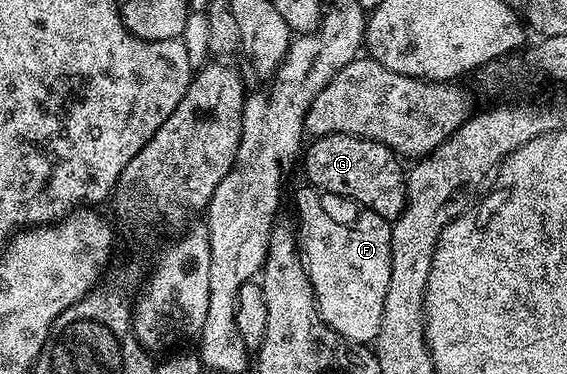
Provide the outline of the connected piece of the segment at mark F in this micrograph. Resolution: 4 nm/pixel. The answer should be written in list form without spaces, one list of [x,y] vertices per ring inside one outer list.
[[[303,187],[296,192],[296,220],[300,223],[298,251],[316,295],[316,308],[320,311],[320,319],[342,338],[352,340],[355,344],[371,345],[378,334],[378,326],[382,326],[382,306],[386,306],[386,286],[390,286],[391,223],[378,214],[360,210],[349,224],[343,224],[324,209],[317,189]]]

